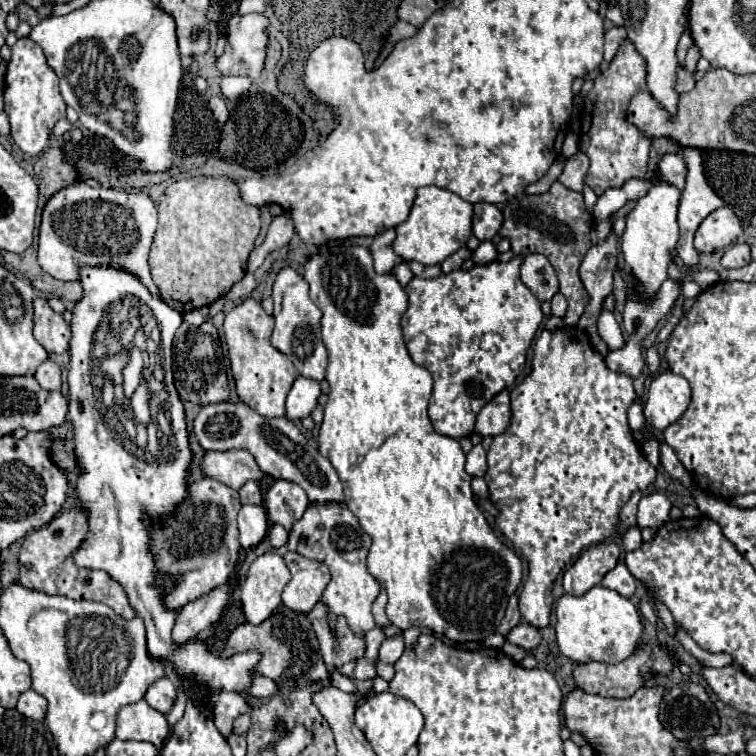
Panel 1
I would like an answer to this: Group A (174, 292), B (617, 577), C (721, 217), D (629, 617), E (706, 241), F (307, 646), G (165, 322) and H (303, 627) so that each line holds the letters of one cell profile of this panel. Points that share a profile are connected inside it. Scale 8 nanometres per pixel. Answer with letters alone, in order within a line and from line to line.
A
B
C E
D
F H
G

